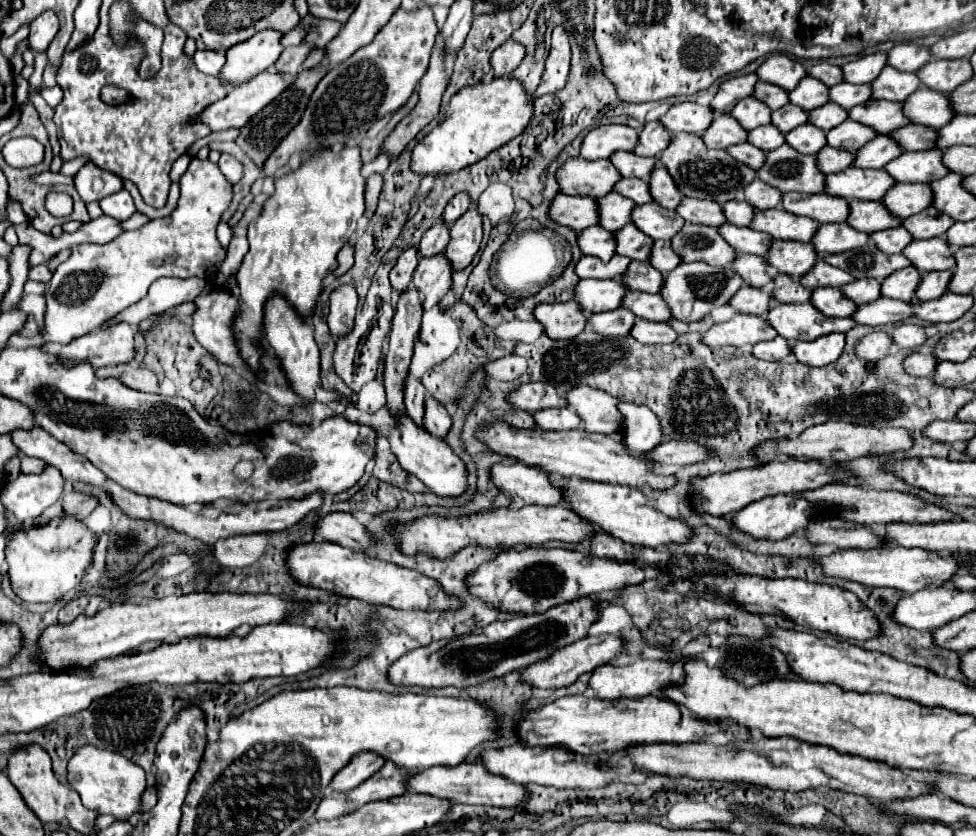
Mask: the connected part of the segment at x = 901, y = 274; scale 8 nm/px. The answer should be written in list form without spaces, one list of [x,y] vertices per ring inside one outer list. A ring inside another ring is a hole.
[[[912,266],[902,268],[882,282],[882,296],[896,300],[912,300],[920,284],[920,272]]]

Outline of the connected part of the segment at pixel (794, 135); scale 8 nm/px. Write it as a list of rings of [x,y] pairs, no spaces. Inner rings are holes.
[[[802,124],[786,134],[786,144],[796,148],[802,154],[816,154],[826,146],[826,132],[814,128],[812,124]]]

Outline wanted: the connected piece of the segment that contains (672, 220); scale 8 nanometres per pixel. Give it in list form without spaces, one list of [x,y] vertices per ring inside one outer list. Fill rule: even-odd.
[[[656,202],[636,206],[632,212],[632,222],[654,240],[670,240],[684,226],[684,220],[676,216],[676,210],[664,210]]]

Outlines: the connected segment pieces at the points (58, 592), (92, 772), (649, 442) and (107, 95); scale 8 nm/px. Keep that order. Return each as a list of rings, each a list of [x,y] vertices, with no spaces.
[[[4,510],[4,518],[6,530],[14,530],[10,536],[2,536],[6,540],[4,552],[10,584],[20,600],[42,604],[58,602],[58,598],[62,598],[82,582],[88,566],[94,562],[94,550],[98,544],[96,534],[82,520],[76,520],[76,516],[60,516],[52,518],[46,524],[26,526],[8,510]]]
[[[94,746],[80,748],[68,762],[68,782],[80,794],[86,808],[98,814],[112,814],[118,820],[132,820],[142,814],[140,800],[144,794],[144,770],[128,758]]]
[[[620,402],[620,412],[626,420],[624,444],[630,448],[630,452],[650,452],[656,448],[656,444],[662,444],[664,432],[660,428],[658,416],[650,408]]]
[[[104,86],[102,92],[100,92],[100,96],[102,96],[102,100],[104,100],[106,104],[110,104],[110,106],[118,106],[118,104],[128,104],[128,102],[132,102],[132,96],[130,96],[126,90],[116,88],[116,86]]]

